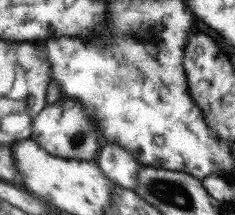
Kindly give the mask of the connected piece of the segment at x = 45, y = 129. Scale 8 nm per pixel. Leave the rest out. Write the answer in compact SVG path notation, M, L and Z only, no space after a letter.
M65 97L43 107L37 116L32 118L31 134L28 138L36 141L47 154L65 160L95 160L98 150L102 146L98 130L96 130L92 118L85 115L82 104L72 98L67 100Z

